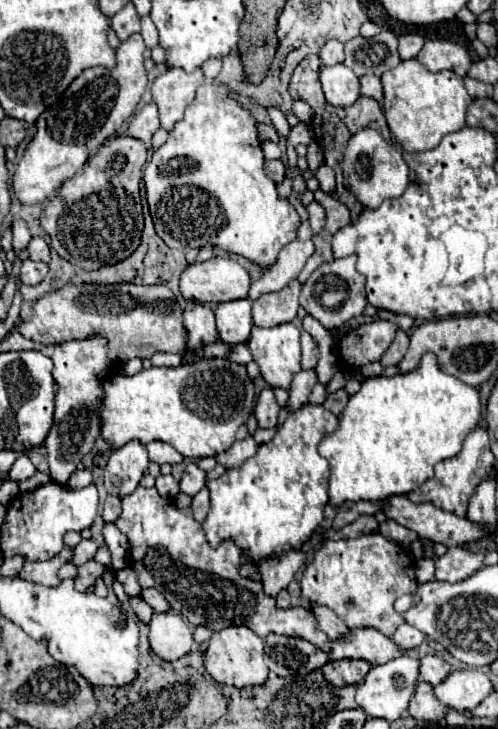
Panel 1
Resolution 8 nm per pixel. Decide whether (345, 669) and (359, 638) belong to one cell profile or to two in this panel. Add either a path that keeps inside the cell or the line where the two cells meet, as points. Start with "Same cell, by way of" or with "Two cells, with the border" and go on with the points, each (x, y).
Two cells, with the border (329, 659), (362, 659), (363, 661), (368, 661), (372, 665)

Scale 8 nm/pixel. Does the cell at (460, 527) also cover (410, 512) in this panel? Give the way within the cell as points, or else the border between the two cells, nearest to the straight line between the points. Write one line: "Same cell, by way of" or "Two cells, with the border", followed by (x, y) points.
Same cell, by way of (449, 521)

